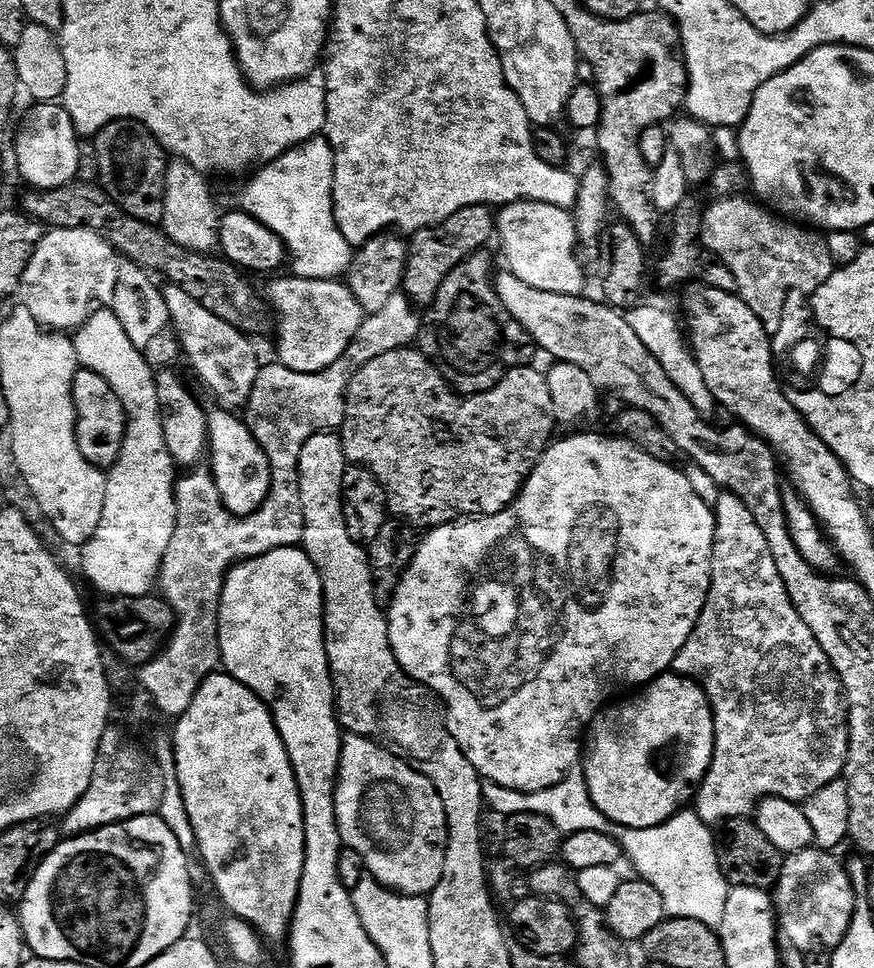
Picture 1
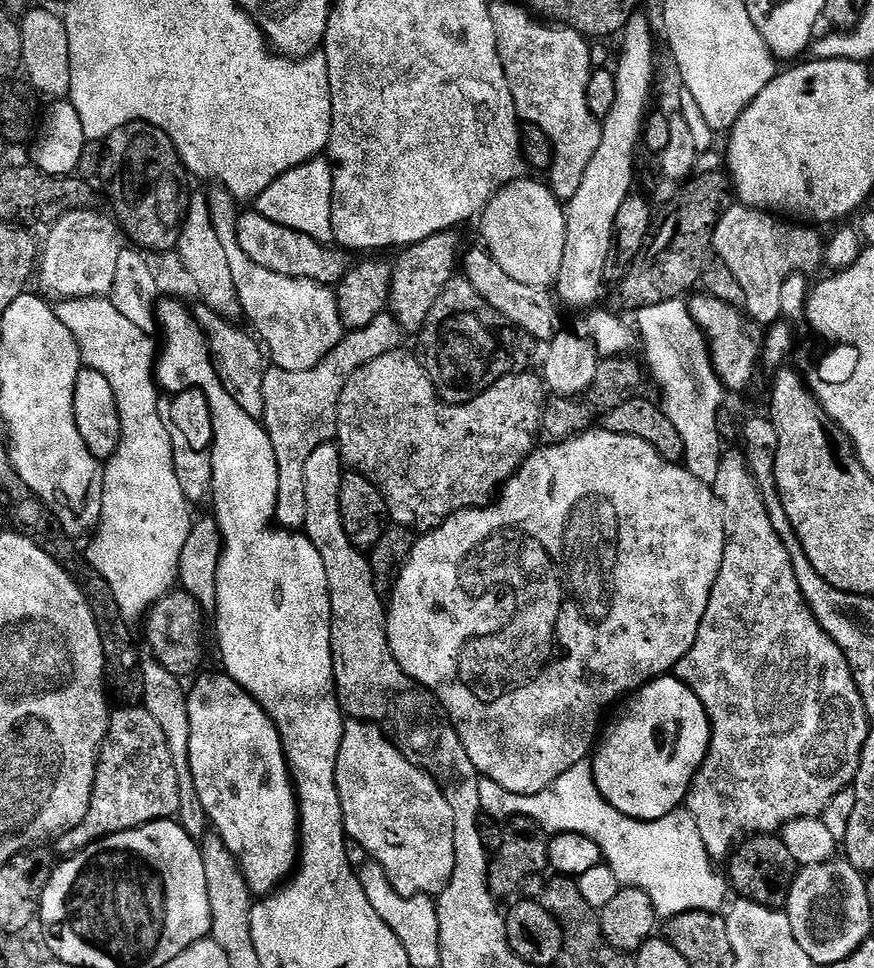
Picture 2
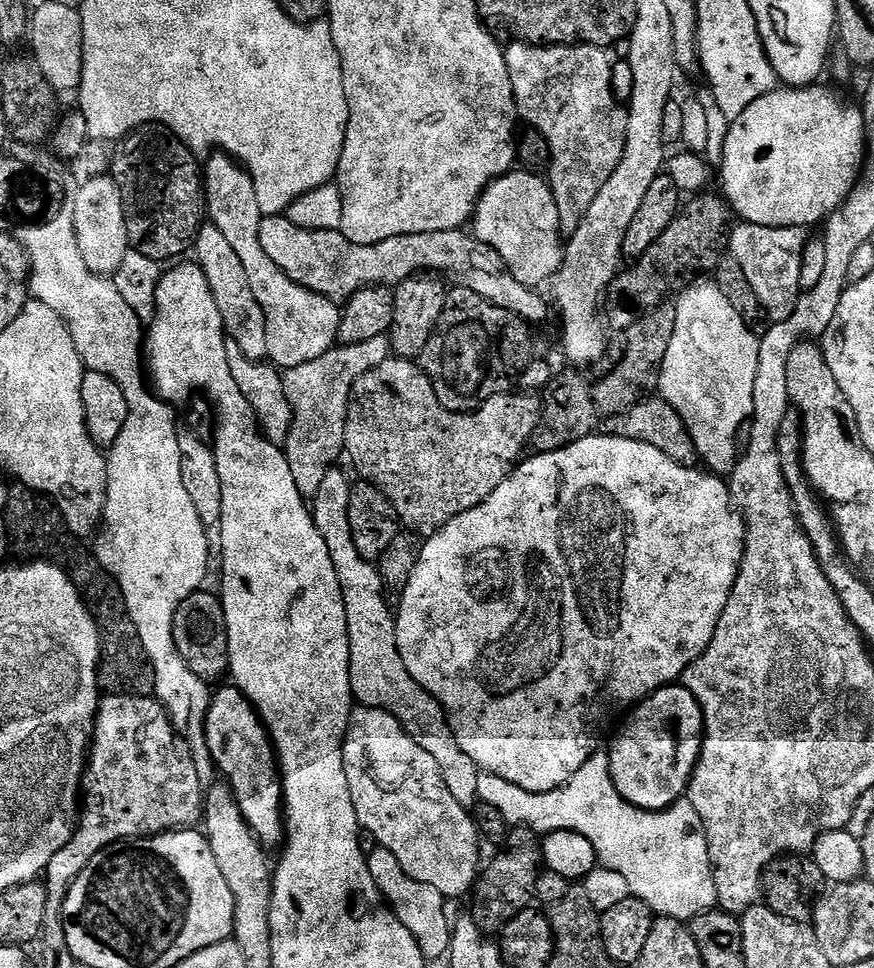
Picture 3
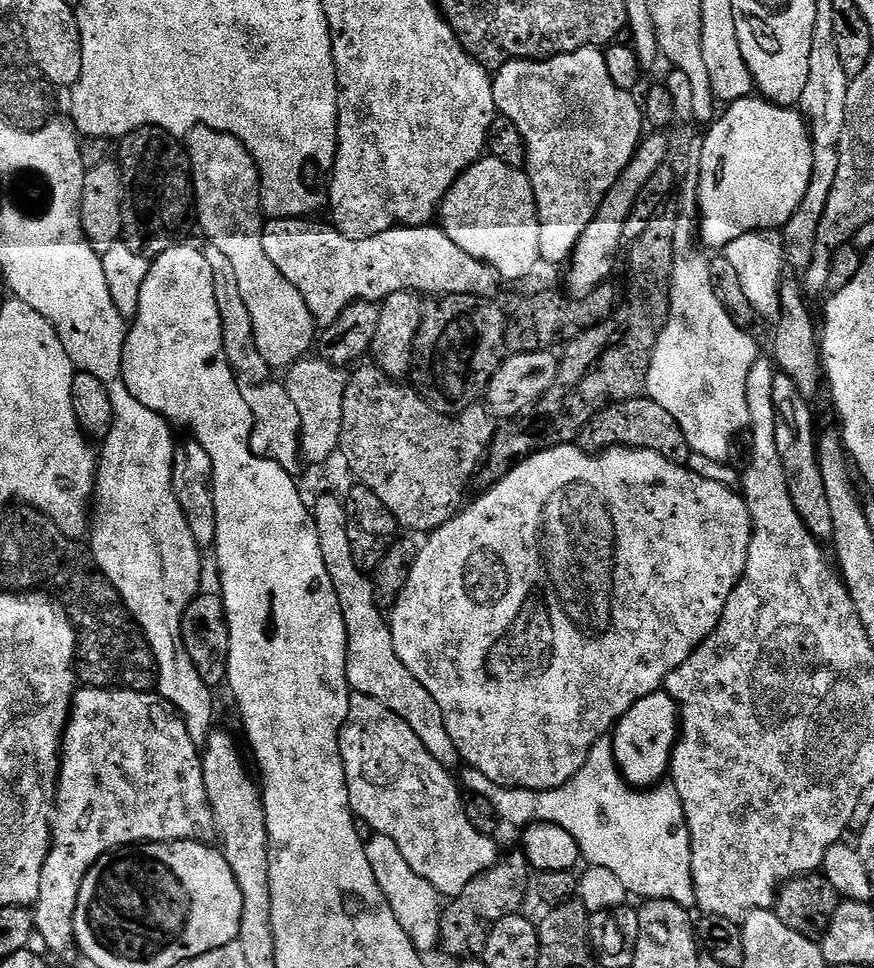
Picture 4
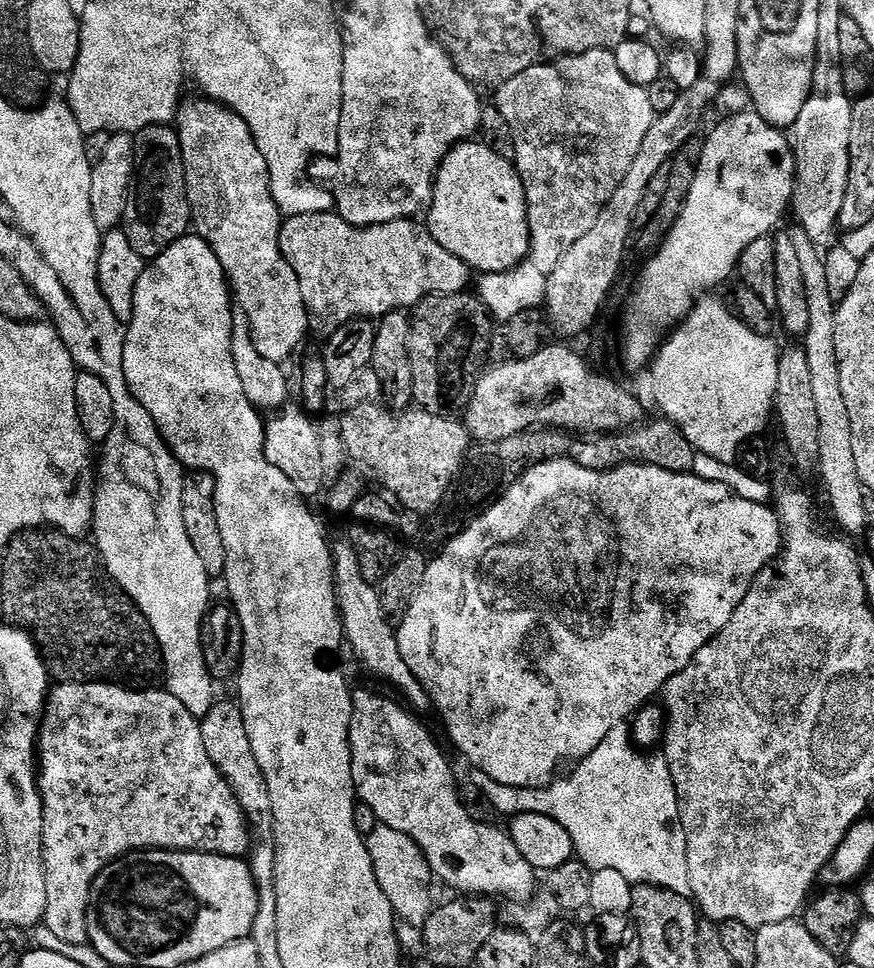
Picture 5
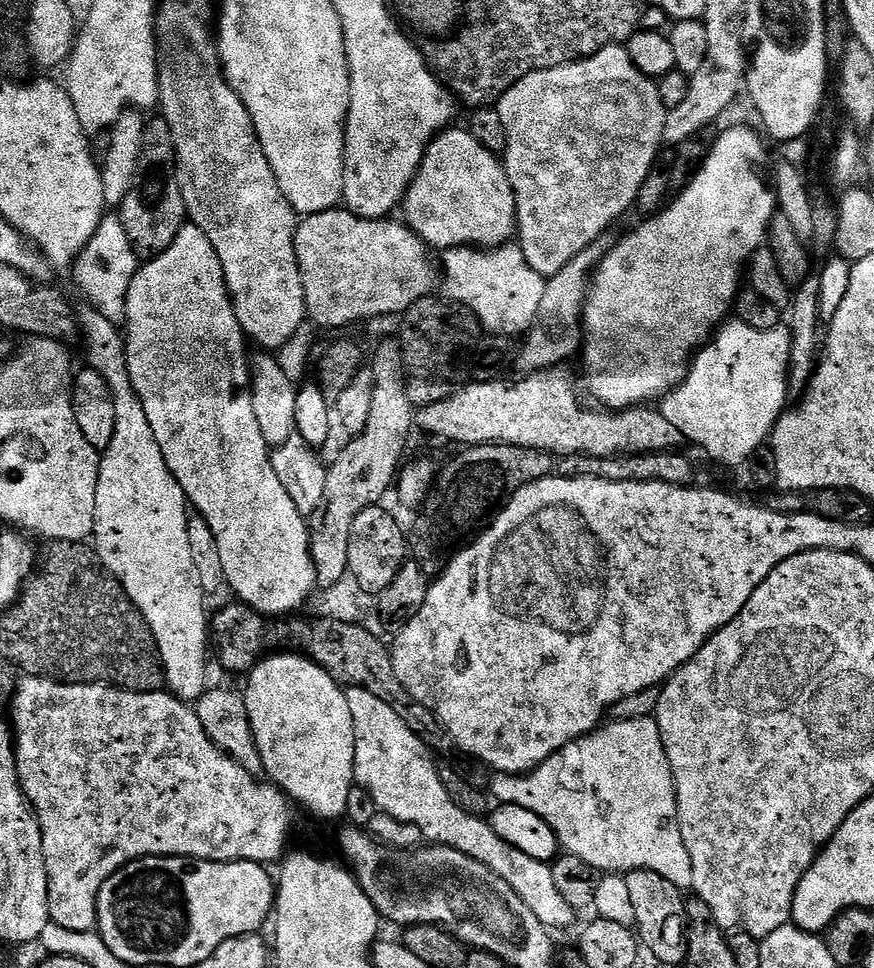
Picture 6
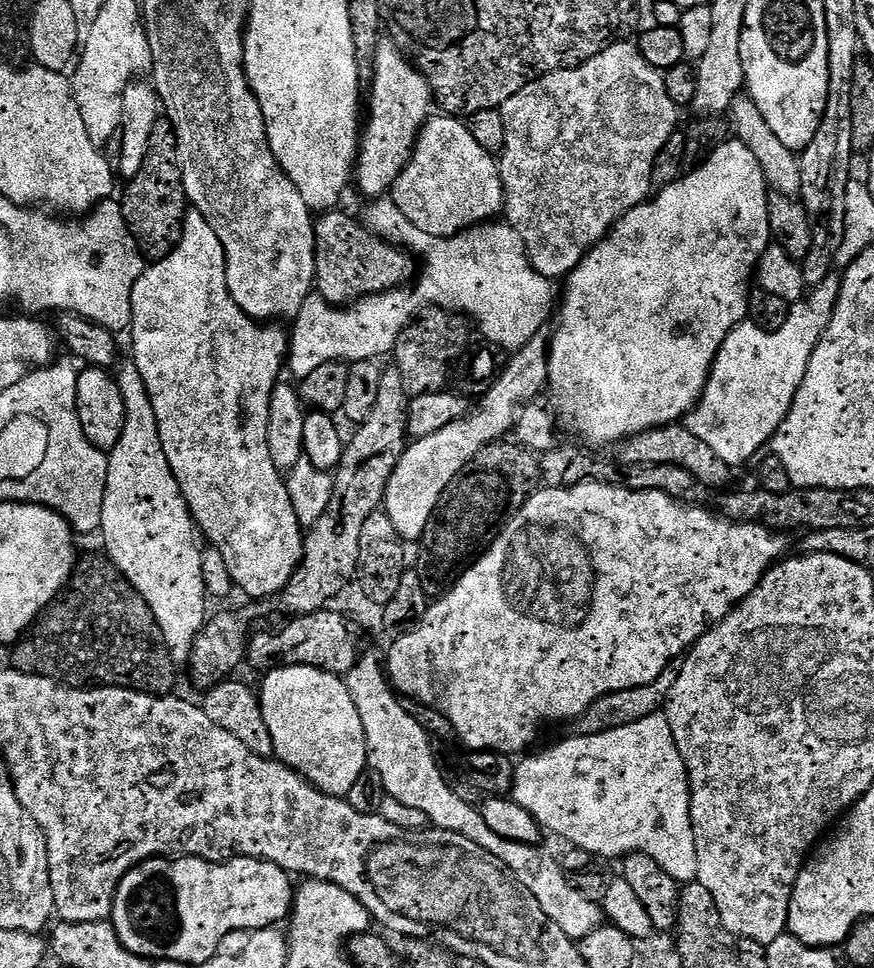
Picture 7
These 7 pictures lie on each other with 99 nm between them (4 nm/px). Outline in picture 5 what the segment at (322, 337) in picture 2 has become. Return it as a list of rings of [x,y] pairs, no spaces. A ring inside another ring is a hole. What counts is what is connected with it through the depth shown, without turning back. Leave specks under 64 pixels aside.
[[[207,98],[199,99],[200,100],[185,99],[180,107],[177,108],[174,119],[174,127],[178,134],[180,149],[182,150],[184,181],[186,182],[188,205],[192,207],[191,227],[194,229],[195,235],[201,236],[201,238],[210,246],[210,250],[214,250],[218,262],[224,267],[226,283],[230,289],[231,295],[234,297],[235,307],[239,309],[244,319],[248,321],[248,325],[252,328],[254,346],[258,346],[258,354],[262,354],[262,358],[266,358],[270,362],[280,364],[281,362],[284,362],[284,359],[286,359],[300,343],[303,342],[304,335],[309,335],[310,329],[308,327],[308,311],[300,297],[300,287],[296,281],[296,276],[288,269],[288,263],[285,262],[284,256],[280,252],[280,226],[282,223],[282,214],[278,210],[278,206],[272,197],[270,182],[268,181],[266,158],[262,158],[262,150],[258,150],[258,146],[254,142],[254,138],[246,126],[246,122],[242,122],[242,118],[237,115],[236,112],[224,107],[222,104],[216,103],[215,100],[209,100]]]

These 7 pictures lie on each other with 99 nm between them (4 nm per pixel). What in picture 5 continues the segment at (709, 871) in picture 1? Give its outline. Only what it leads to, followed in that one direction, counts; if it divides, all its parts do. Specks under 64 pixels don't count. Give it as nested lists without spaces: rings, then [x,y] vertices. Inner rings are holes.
[[[621,726],[610,730],[610,734],[598,742],[596,749],[573,768],[576,769],[569,776],[561,775],[543,788],[502,786],[479,770],[471,773],[473,776],[470,776],[470,782],[482,790],[493,809],[499,815],[501,812],[505,818],[518,814],[546,814],[546,818],[554,818],[554,822],[558,822],[558,826],[564,827],[566,834],[570,834],[575,855],[587,868],[618,870],[618,874],[622,874],[622,878],[626,878],[633,886],[653,884],[674,890],[674,894],[691,897],[686,834],[680,825],[680,807],[674,778],[663,755],[649,754],[637,748],[632,742],[631,731]]]

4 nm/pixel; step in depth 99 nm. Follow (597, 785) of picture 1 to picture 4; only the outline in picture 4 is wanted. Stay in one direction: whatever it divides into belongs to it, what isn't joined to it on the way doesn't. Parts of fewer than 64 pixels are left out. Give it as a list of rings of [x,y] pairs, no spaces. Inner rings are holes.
[[[651,692],[646,698],[634,702],[610,736],[616,765],[624,781],[637,790],[647,790],[661,783],[672,767],[672,752],[679,734],[680,708],[667,692]]]

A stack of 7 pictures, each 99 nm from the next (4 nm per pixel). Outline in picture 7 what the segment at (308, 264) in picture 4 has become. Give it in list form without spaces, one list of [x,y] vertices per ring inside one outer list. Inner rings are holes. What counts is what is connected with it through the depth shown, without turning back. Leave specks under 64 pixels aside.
[[[329,210],[315,221],[315,287],[326,303],[337,306],[354,304],[368,296],[377,296],[380,292],[391,292],[394,288],[407,285],[417,275],[418,264],[411,252],[389,244],[357,217],[356,221],[340,211]]]

